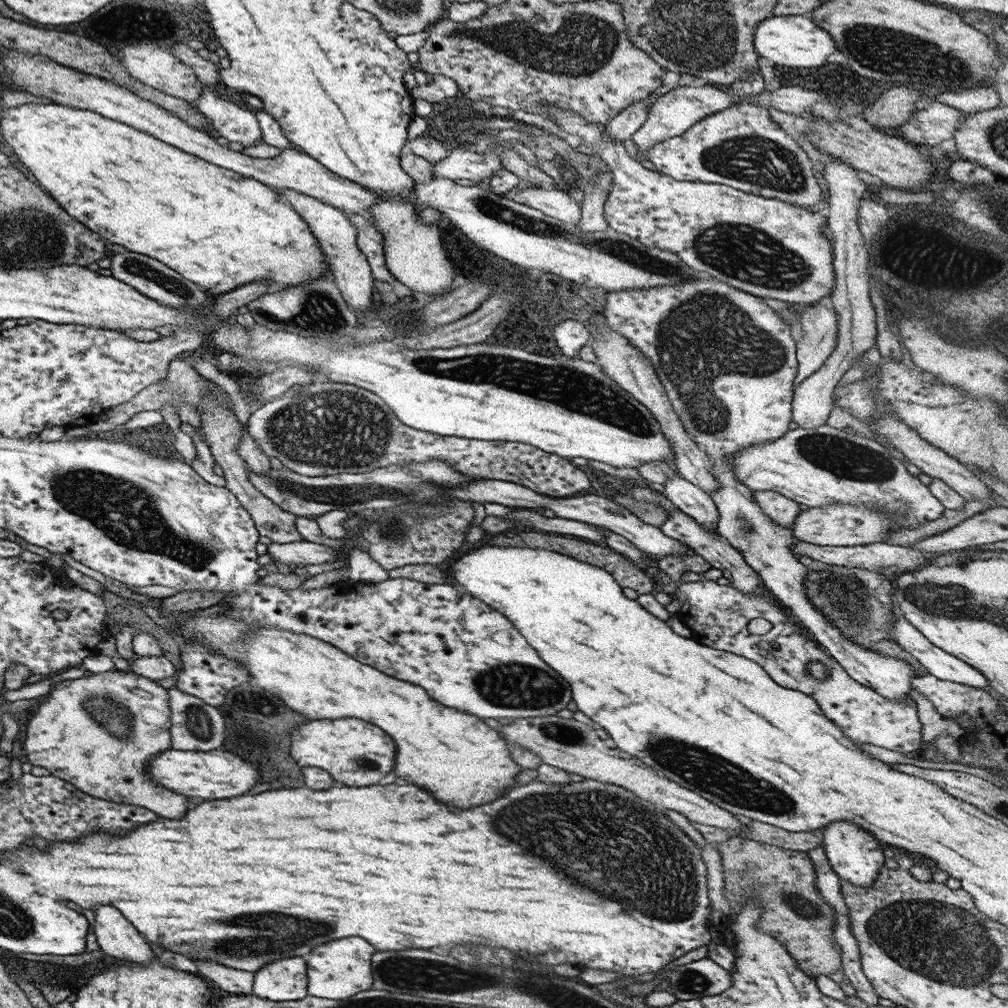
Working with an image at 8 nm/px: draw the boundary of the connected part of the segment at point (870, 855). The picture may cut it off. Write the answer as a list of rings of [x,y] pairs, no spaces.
[[[836,820],[828,824],[820,833],[823,847],[832,870],[838,874],[841,880],[848,880],[856,886],[868,888],[876,882],[876,876],[884,866],[884,846],[874,840],[872,834],[868,834],[864,828],[856,826],[850,820]]]

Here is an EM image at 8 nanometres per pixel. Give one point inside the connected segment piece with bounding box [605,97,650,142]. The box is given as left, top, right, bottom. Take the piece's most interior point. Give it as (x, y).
(621, 127)

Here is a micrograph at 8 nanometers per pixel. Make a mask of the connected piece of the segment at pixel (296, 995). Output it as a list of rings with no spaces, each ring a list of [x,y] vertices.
[[[286,958],[254,973],[251,995],[271,1002],[300,1001],[307,998],[307,962]]]

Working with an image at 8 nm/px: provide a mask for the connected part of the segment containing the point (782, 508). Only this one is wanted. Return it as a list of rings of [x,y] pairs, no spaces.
[[[755,491],[754,500],[774,525],[790,531],[795,528],[796,518],[801,514],[798,502],[773,491]]]

